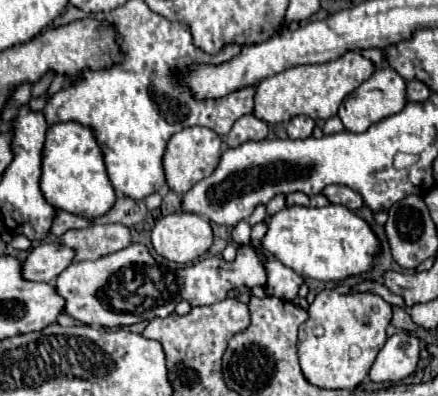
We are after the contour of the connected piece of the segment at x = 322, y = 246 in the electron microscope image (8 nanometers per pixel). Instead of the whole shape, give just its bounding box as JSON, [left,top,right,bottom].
[263,204,381,282]

